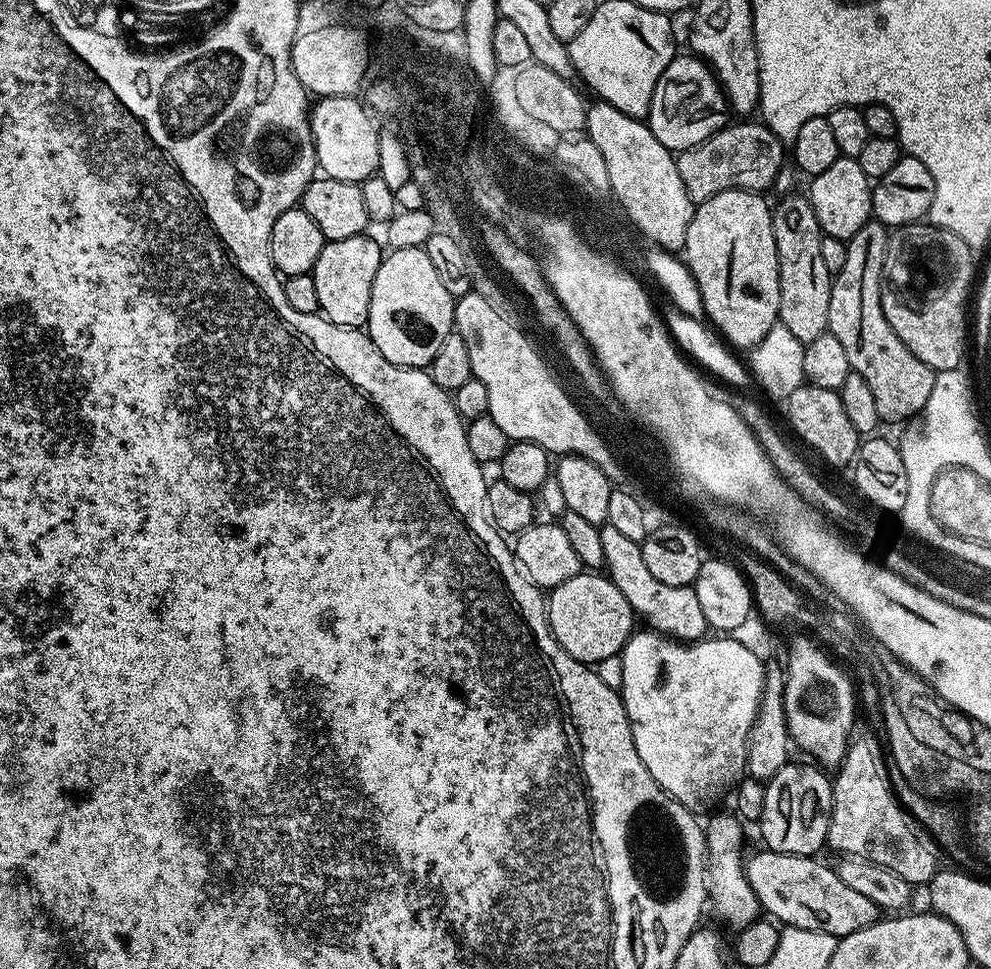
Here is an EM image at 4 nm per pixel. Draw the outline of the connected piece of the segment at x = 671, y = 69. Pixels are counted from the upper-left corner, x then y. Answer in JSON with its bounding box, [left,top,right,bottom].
[646,54,730,154]

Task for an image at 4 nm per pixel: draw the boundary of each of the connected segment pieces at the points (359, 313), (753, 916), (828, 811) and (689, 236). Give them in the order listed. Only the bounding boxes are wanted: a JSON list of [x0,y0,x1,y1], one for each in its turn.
[[311,234,382,328],[704,815,762,929],[758,763,832,856],[682,188,780,349]]

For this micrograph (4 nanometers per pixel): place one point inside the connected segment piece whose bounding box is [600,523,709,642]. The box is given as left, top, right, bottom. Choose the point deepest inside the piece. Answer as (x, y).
(674, 611)

